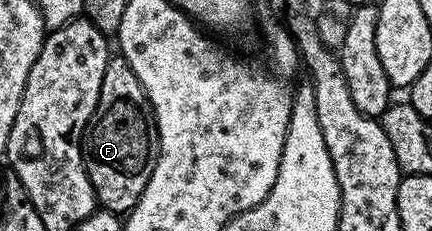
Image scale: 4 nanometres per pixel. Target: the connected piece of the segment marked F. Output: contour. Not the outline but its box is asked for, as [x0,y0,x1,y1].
[81,56,159,190]

